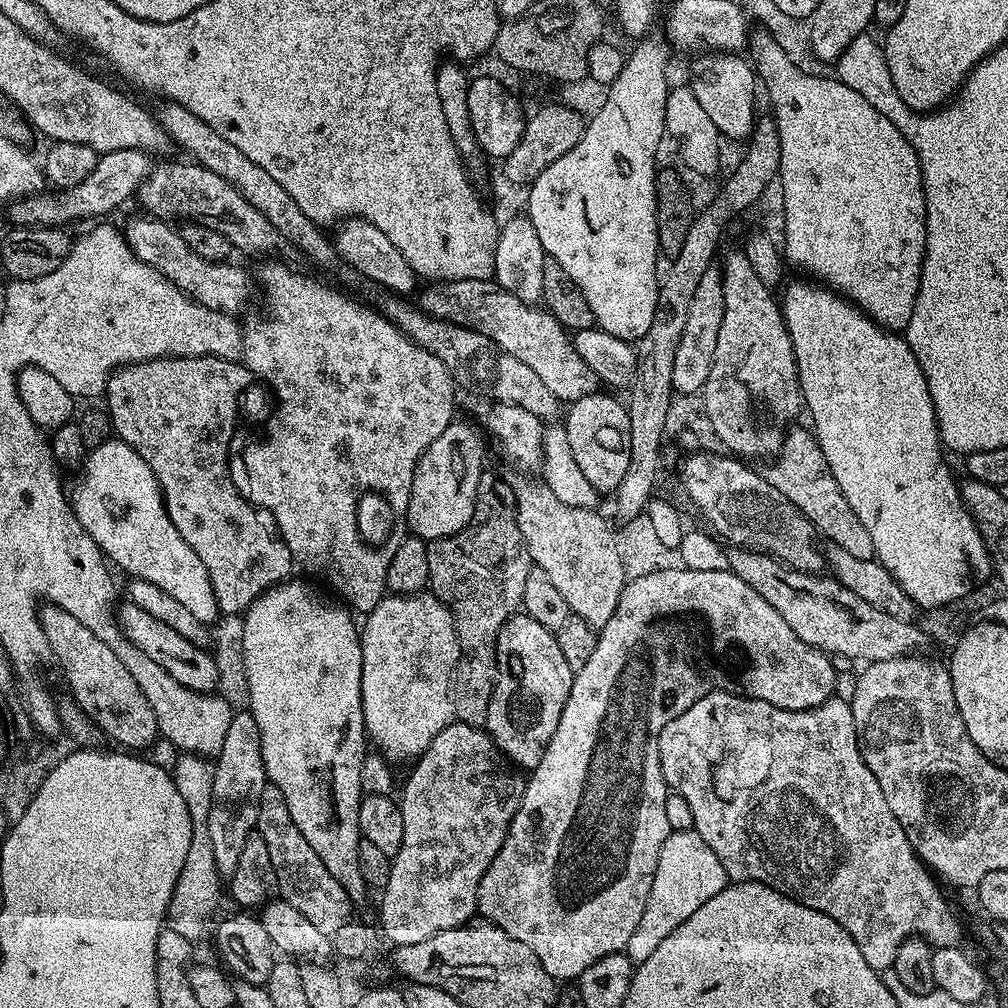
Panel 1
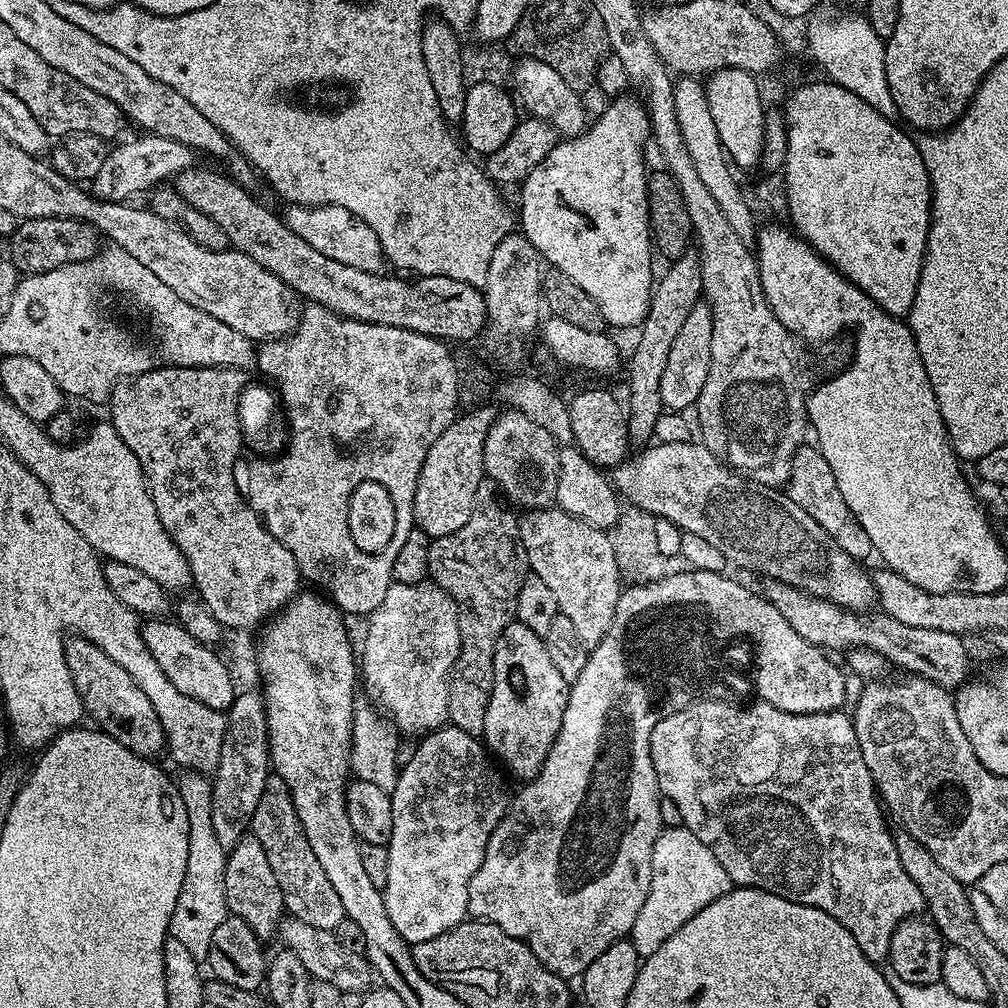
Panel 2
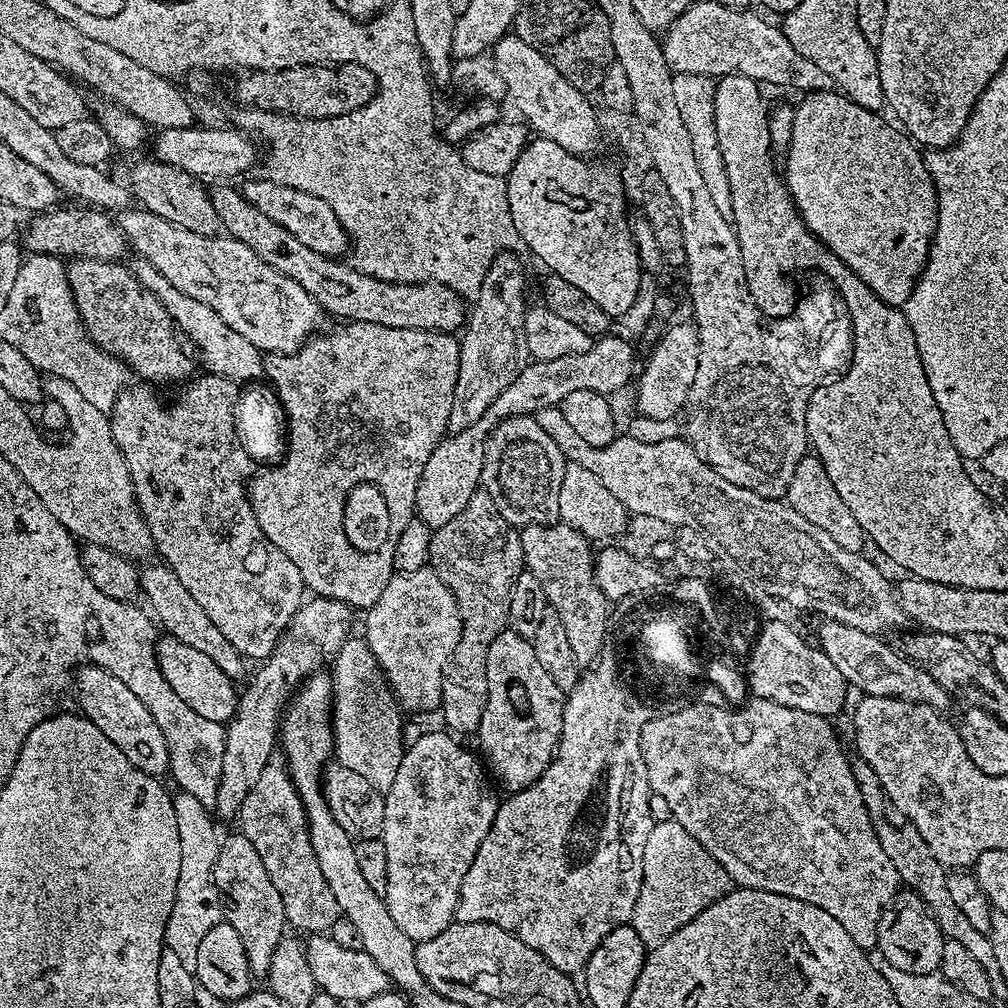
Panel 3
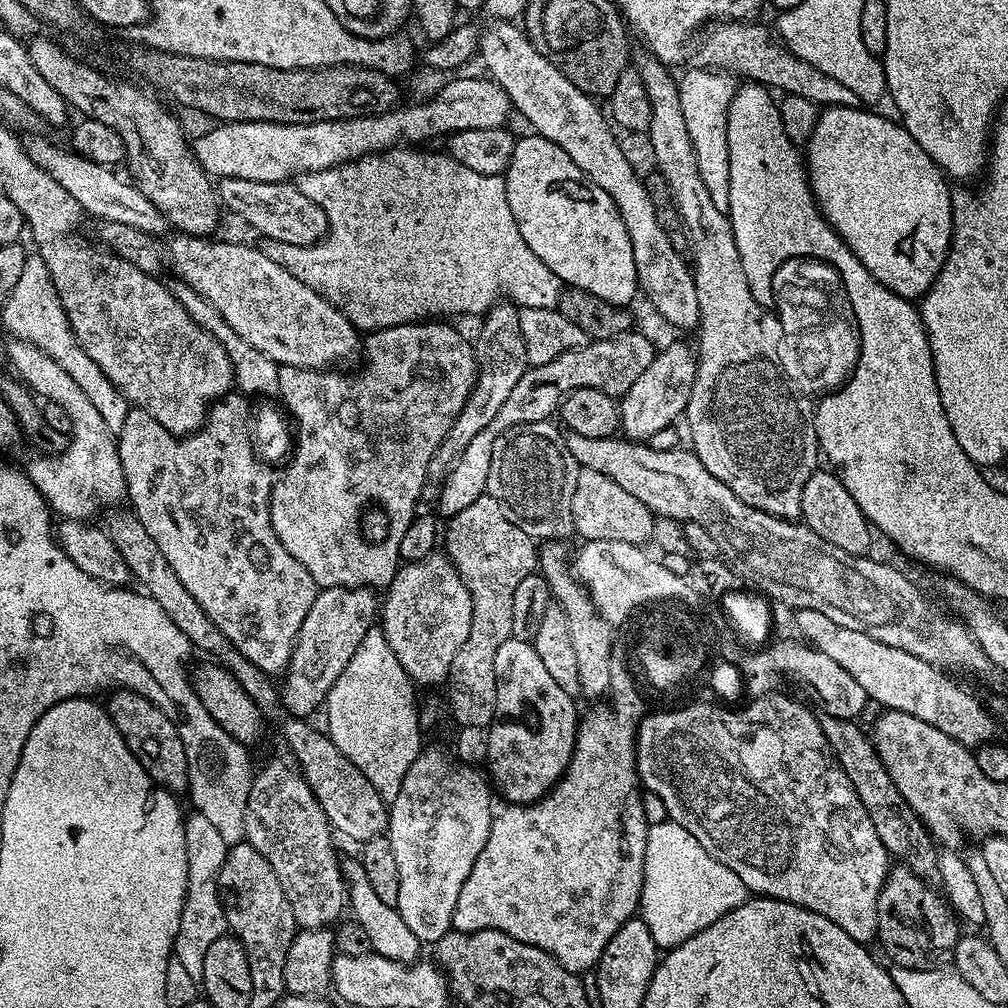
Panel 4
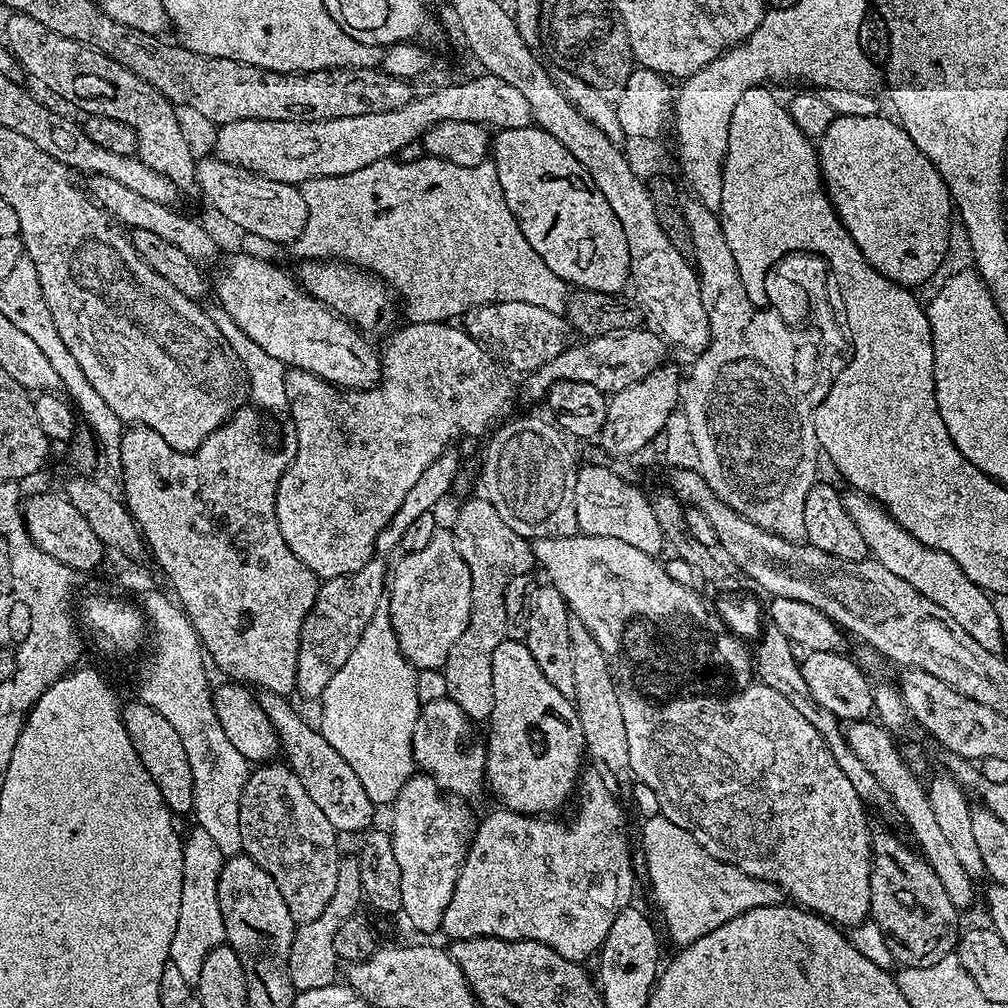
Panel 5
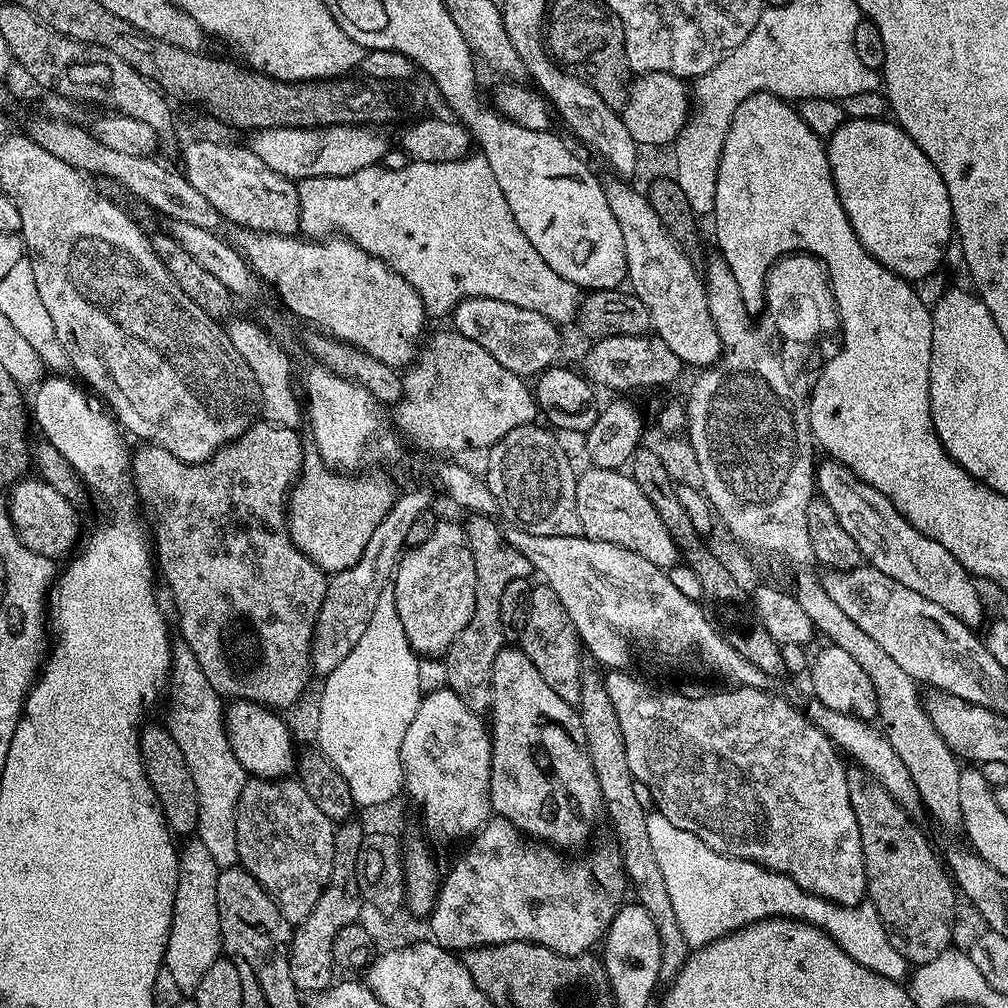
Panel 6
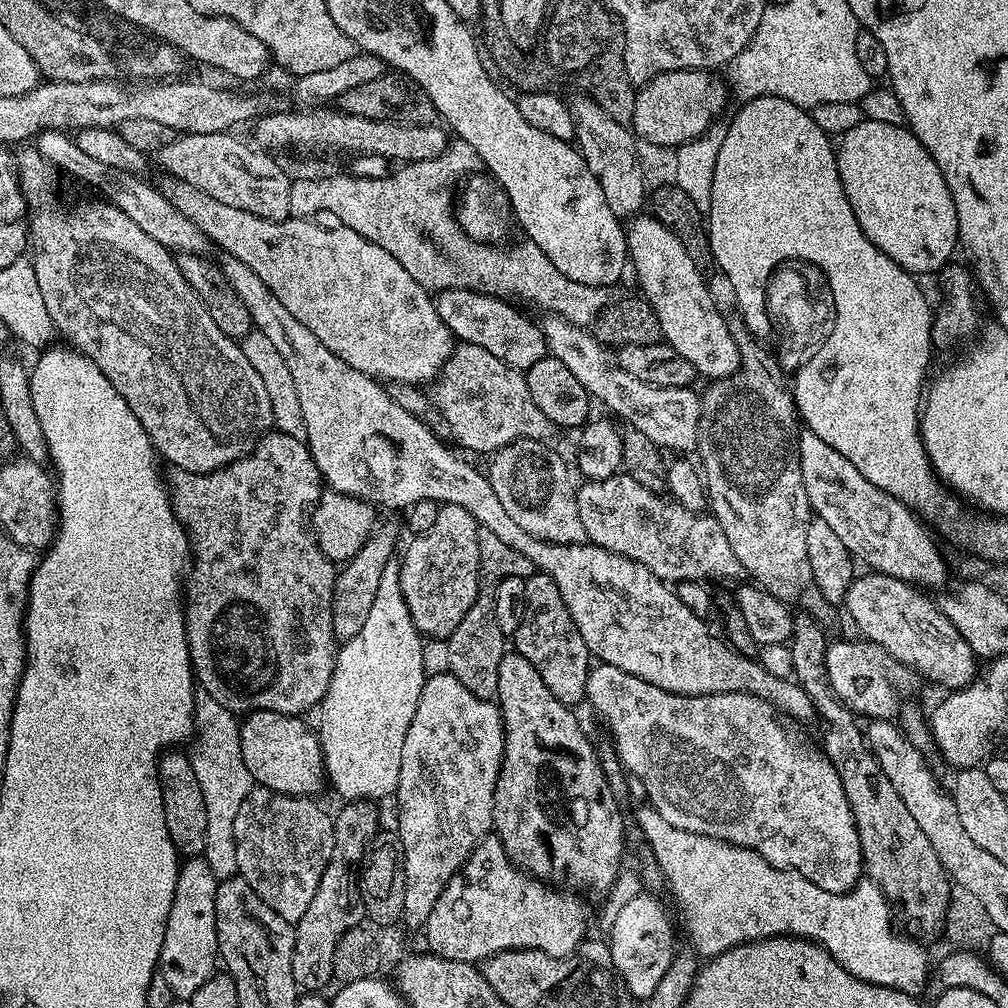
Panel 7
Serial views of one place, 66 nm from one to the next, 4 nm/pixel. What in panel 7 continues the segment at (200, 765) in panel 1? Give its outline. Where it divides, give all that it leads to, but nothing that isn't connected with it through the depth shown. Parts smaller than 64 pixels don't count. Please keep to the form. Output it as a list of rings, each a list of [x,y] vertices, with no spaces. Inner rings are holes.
[[[203,855],[187,857],[183,863],[184,865],[176,872],[174,902],[170,902],[170,914],[166,918],[166,934],[160,951],[158,975],[166,978],[173,997],[191,1000],[198,986],[202,986],[202,982],[212,977],[218,968],[218,949],[216,947],[216,885],[218,881],[214,870],[210,870]]]

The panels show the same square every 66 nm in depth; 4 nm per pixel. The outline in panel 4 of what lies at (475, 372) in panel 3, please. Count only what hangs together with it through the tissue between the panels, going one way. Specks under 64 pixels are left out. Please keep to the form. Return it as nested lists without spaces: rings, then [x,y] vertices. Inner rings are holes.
[[[497,302],[488,309],[483,320],[484,329],[481,330],[480,337],[474,340],[478,365],[476,384],[472,388],[472,393],[466,398],[466,406],[462,406],[458,418],[454,418],[454,426],[450,426],[446,438],[438,446],[438,450],[434,450],[434,458],[430,458],[427,479],[429,485],[439,485],[448,477],[448,472],[455,466],[456,459],[464,453],[466,446],[470,446],[478,430],[494,422],[498,410],[502,410],[502,402],[506,402],[510,390],[518,386],[518,378],[522,378],[522,374],[530,367],[528,351],[520,333],[520,312],[517,305],[512,302]]]

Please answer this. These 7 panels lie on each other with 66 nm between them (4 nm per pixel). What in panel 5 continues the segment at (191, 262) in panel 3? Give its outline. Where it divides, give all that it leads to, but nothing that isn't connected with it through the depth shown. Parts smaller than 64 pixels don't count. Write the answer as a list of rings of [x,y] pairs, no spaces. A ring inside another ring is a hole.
[[[232,256],[228,260],[228,268],[224,268],[214,278],[214,294],[221,308],[230,314],[230,318],[266,354],[278,358],[288,368],[300,368],[304,372],[313,372],[328,384],[335,384],[341,390],[364,392],[367,388],[375,388],[384,375],[384,367],[380,365],[381,353],[371,344],[369,337],[359,328],[348,323],[337,312],[327,308],[321,300],[316,300],[295,279],[292,280],[276,264],[268,260],[259,260],[256,256]]]

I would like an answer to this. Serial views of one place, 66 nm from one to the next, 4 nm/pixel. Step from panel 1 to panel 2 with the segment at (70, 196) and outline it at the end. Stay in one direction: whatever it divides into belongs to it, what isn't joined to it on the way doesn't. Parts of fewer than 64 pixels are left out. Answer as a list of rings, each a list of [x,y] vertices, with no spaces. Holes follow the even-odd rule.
[[[140,134],[137,140],[127,140],[117,143],[109,151],[106,162],[102,162],[102,170],[98,170],[95,180],[91,181],[91,191],[99,200],[131,201],[131,196],[144,191],[147,193],[171,181],[179,172],[193,167],[198,160],[197,153],[190,146],[174,142],[174,138]]]

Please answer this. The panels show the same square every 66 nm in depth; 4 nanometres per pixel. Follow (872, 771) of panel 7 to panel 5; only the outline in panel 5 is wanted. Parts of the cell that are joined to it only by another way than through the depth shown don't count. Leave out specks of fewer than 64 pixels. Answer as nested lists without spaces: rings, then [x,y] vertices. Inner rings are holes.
[[[872,832],[872,869],[870,870],[870,913],[871,923],[882,930],[892,960],[903,967],[928,967],[955,953],[961,935],[961,913],[950,902],[938,874],[929,866],[919,851],[907,839],[899,840],[892,832]]]

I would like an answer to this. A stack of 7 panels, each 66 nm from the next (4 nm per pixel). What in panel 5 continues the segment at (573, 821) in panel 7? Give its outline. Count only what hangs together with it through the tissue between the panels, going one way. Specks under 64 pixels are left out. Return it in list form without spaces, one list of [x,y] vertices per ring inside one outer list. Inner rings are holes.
[[[505,639],[498,646],[498,650],[494,650],[494,658],[492,659],[492,685],[494,686],[494,710],[488,732],[488,744],[486,743],[486,751],[484,754],[484,775],[486,777],[487,787],[492,787],[494,795],[500,799],[499,803],[503,807],[508,808],[511,812],[521,812],[527,816],[544,816],[545,814],[556,814],[560,807],[568,800],[568,795],[575,793],[578,788],[578,781],[582,775],[582,767],[580,763],[585,763],[586,749],[584,747],[584,731],[582,730],[582,722],[576,713],[576,705],[567,696],[563,696],[558,690],[554,690],[554,686],[550,686],[550,682],[546,678],[546,674],[542,674],[542,669],[538,667],[538,662],[534,662],[534,654],[530,654],[527,643],[519,640]]]

